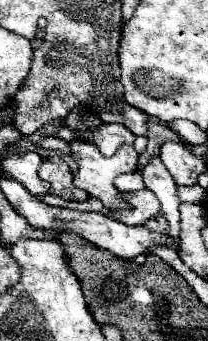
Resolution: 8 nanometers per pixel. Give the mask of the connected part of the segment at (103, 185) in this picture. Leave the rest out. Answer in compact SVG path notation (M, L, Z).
M69 142L69 146L71 146L71 154L73 154L75 162L79 164L79 170L73 176L75 188L81 188L91 198L101 200L107 210L125 210L125 208L129 208L129 202L123 198L123 192L115 188L113 180L117 176L125 174L125 172L135 172L137 170L137 152L134 147L132 145L123 145L117 150L117 154L111 156L111 158L105 158L89 142Z

